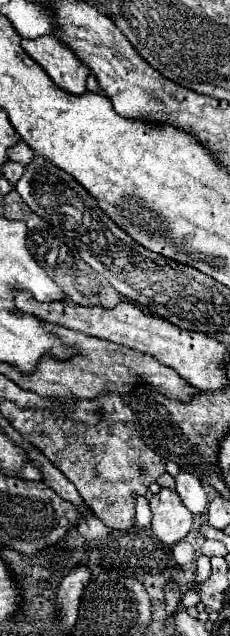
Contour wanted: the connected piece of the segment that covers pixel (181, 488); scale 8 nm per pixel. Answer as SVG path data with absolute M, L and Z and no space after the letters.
M180 471L176 475L176 491L182 497L184 505L192 513L204 513L206 511L206 505L208 505L206 493L204 493L200 481L190 471Z

